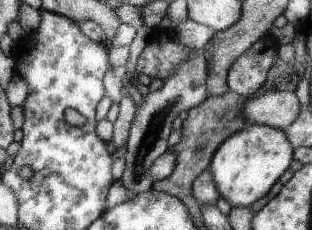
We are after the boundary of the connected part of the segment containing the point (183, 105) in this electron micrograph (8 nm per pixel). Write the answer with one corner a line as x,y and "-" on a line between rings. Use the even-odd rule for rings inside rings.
190,50
190,59
170,79
166,79
162,89
156,93
156,99
142,99
142,105
138,105
134,119
131,123
129,138
126,144
125,170
120,178
121,185
135,195
146,192
153,187
154,177
150,175
150,169
157,157
160,157
168,146
168,136
172,131
172,121
177,117
183,117
189,109
200,105
209,95
206,95
207,69
204,50

